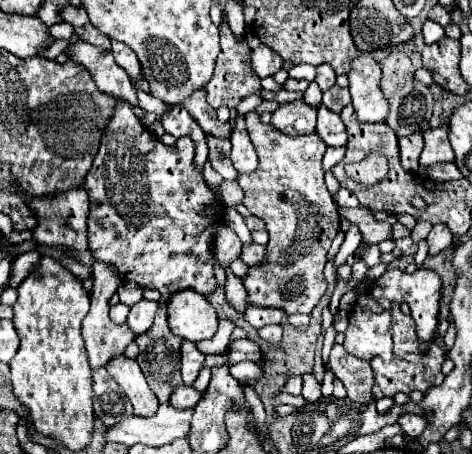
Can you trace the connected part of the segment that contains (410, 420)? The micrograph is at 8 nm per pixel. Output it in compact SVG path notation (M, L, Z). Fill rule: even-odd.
M409 413L401 416L397 423L409 436L419 436L425 430L425 426L427 426L427 418L423 418L423 414Z

